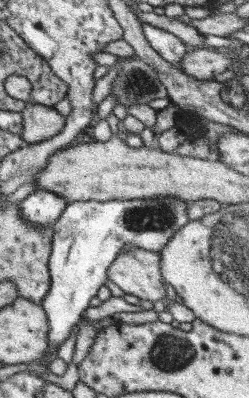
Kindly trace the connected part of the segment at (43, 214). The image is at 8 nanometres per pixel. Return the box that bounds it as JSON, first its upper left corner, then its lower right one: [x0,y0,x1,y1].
[16,189,67,227]

